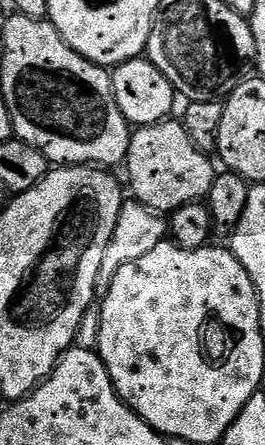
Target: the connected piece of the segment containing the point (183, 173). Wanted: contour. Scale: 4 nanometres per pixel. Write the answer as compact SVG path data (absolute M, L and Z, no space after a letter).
M172 121L155 122L153 126L133 129L128 139L126 167L128 166L128 182L132 185L131 197L141 202L146 208L157 212L171 212L182 208L182 204L207 199L218 173L217 167L212 167L213 159L203 154L194 144L194 140L190 140L183 121Z

